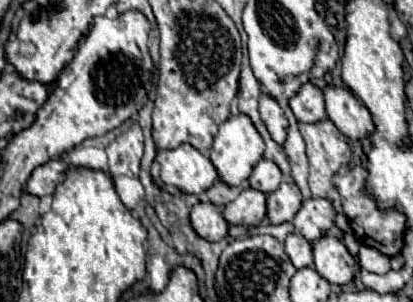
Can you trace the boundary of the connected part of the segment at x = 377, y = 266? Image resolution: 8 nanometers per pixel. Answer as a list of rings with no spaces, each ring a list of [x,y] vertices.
[[[361,245],[359,247],[359,263],[363,269],[367,269],[369,273],[377,273],[377,275],[385,275],[391,271],[389,265],[389,257],[383,255],[381,251],[375,251],[373,247]]]

